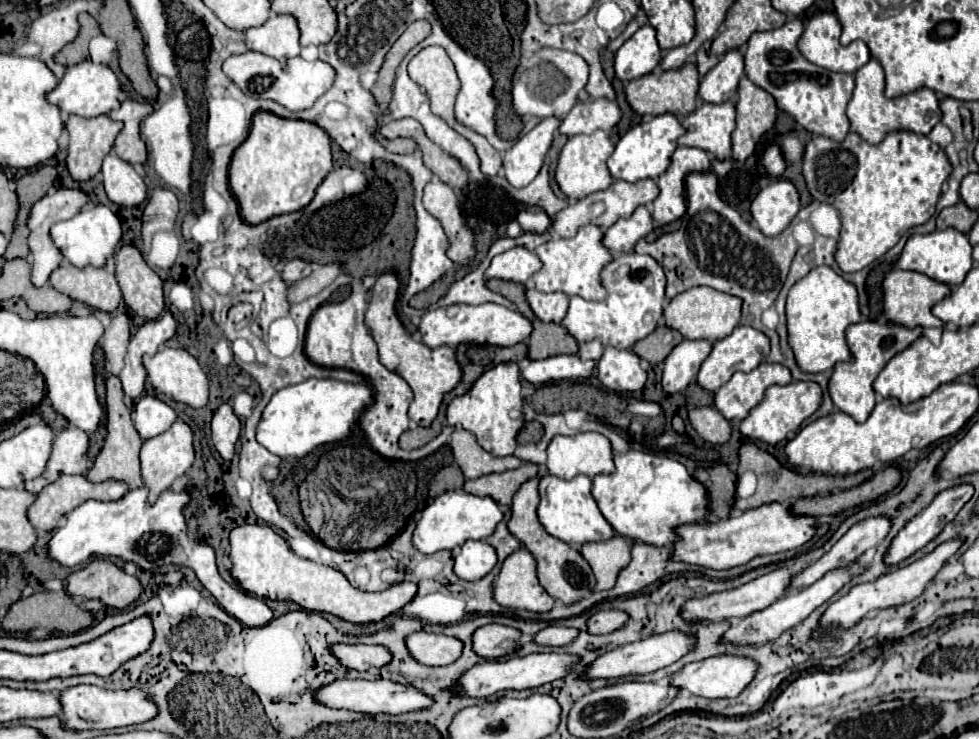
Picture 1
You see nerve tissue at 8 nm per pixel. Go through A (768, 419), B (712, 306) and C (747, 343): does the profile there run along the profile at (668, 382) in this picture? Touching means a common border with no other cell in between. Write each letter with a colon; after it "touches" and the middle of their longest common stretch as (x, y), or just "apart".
A: apart
B: touches (698, 339)
C: touches (703, 361)

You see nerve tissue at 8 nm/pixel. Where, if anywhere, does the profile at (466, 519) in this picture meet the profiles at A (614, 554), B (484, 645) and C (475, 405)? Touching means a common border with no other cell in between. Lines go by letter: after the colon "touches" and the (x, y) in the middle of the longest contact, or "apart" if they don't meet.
A: apart
B: apart
C: apart

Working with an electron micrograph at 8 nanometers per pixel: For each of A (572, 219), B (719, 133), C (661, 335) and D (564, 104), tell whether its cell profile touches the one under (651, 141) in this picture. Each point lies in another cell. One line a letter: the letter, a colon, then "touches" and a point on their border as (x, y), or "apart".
A: touches (636, 180)
B: touches (684, 130)
C: apart
D: apart

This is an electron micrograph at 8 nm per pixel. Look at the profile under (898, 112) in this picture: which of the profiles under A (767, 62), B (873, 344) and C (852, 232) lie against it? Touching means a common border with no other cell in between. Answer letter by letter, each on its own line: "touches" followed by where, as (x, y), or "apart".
A: touches (848, 103)
B: apart
C: touches (888, 133)

